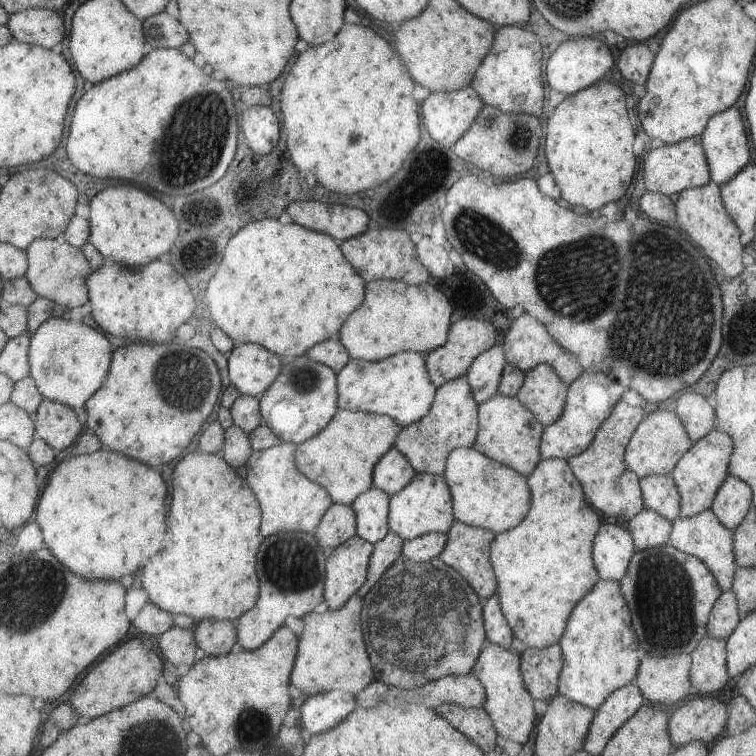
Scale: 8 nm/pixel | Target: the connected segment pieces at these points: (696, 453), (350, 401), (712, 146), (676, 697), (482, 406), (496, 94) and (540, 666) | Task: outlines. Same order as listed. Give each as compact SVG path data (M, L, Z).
M713 428L681 455L669 474L679 491L679 519L695 516L710 508L717 489L729 475L728 464L732 448L731 438Z
M403 351L380 361L351 359L338 372L339 406L341 409L388 416L400 427L417 422L430 412L437 387L426 369L425 355Z
M726 108L715 113L700 134L703 152L707 161L710 180L722 185L735 176L745 165L750 164L747 134L743 120L735 108Z
M647 654L640 661L633 682L645 702L666 708L694 692L689 680L690 662L691 657L686 654L670 657Z
M495 393L491 398L480 402L477 410L478 434L472 447L477 452L511 467L524 477L529 476L541 460L539 445L544 425L517 397L503 396L501 393Z
M519 25L495 27L490 49L475 69L470 85L489 105L506 113L525 113L538 116L544 105L541 86L541 42L531 34L531 30Z
M558 644L523 650L520 654L520 675L534 699L547 702L558 694L558 676L562 664L562 652Z

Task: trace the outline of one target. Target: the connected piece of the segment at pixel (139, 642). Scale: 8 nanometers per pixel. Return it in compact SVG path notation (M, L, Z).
M145 637L130 639L86 674L69 702L81 716L96 719L134 703L141 697L150 696L158 686L159 677L166 668L164 659L162 654L157 652L157 648L151 647Z

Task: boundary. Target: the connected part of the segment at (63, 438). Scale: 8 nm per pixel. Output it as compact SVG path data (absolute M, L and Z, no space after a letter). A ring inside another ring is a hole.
M45 399L41 403L34 417L37 437L46 440L58 451L65 450L65 448L75 444L85 429L85 425L81 424L81 420L79 420L79 416L77 416L74 408L51 399Z

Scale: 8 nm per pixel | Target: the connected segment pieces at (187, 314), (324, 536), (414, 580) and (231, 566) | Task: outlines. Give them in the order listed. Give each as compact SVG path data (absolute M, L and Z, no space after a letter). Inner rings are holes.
M157 259L151 261L149 265L139 268L127 267L114 262L112 266L102 266L99 268L99 270L92 272L88 278L88 286L90 287L90 302L92 303L91 314L94 320L98 323L99 327L105 330L105 332L109 332L109 334L115 336L123 336L123 338L135 338L137 342L171 342L171 340L177 336L177 330L179 330L179 326L181 326L181 324L185 324L185 322L197 322L199 301L194 298L194 291L192 290L191 285L187 282L187 279L175 270L175 267L171 262L169 262L169 264L165 264L165 262L161 262Z
M334 502L313 533L326 550L338 549L358 534L358 514L354 506Z
M399 556L364 602L364 634L379 682L412 689L447 675L471 674L486 641L481 599L441 559L416 563Z
M195 450L192 453L186 454L176 465L173 472L171 482L172 499L169 506L169 516L167 518L167 529L171 534L171 542L165 542L163 552L159 552L159 556L155 556L151 560L151 566L143 565L141 570L136 574L141 582L141 586L147 590L150 600L157 603L163 610L172 612L173 614L185 614L192 617L196 622L207 619L238 621L246 612L249 612L255 605L258 604L261 594L261 585L259 573L257 570L257 561L259 548L261 546L261 528L262 528L262 502L259 500L258 494L251 488L247 478L241 478L237 474L237 470L227 462L227 459L222 454L202 453L200 450ZM203 540L203 554L199 556L187 556L189 552L199 552Z

